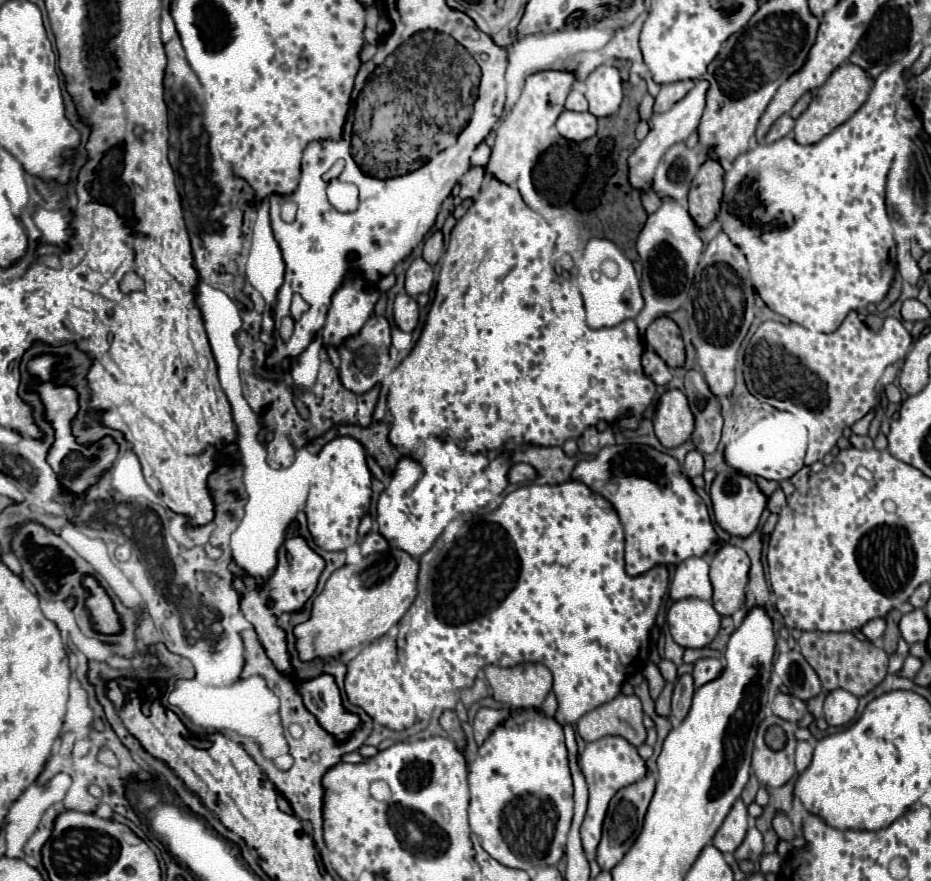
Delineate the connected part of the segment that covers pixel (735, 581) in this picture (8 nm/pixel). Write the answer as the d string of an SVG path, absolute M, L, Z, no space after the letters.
M723 545L711 561L713 607L721 617L731 617L745 603L745 585L749 581L749 557L743 549Z

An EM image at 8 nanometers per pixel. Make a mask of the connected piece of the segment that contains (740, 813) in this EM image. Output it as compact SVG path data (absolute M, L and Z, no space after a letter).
M737 799L729 815L725 817L723 825L715 833L713 845L721 853L735 853L741 841L745 839L745 833L747 833L747 807L741 799Z

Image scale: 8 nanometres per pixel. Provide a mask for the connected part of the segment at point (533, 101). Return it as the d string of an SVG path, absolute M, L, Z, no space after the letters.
M541 71L533 73L533 77L527 77L519 101L497 129L491 161L487 165L487 171L493 177L507 185L515 185L521 171L533 171L539 155L549 147L549 129L561 115L573 81L575 73L571 71Z

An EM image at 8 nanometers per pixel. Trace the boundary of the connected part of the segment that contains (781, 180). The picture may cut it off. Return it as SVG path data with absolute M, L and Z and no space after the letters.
M901 61L889 65L889 69L885 69L873 81L873 89L871 89L867 101L863 103L863 107L851 119L847 119L843 125L839 125L833 133L823 137L819 143L815 143L815 145L799 145L791 137L783 137L781 141L775 141L773 145L759 143L755 149L749 149L745 153L741 153L733 161L731 171L725 173L725 195L723 195L721 211L719 211L717 219L721 223L723 233L747 257L749 277L745 277L743 291L745 291L745 297L747 297L749 305L751 303L759 303L760 301L760 303L765 303L773 313L779 313L779 315L787 317L791 323L797 323L797 325L801 325L805 329L819 331L819 333L833 333L833 331L839 329L839 325L843 323L843 319L847 317L849 311L863 309L869 303L881 303L885 299L885 295L887 295L887 291L891 287L893 275L895 275L895 241L893 241L891 221L889 221L887 207L885 207L885 179L887 179L891 161L893 161L895 151L897 151L897 141L901 139L901 129L899 129L897 119L895 119L895 109L897 109L895 107L895 91L897 93L907 92L905 88L906 83L903 78L903 71L905 69L907 69L907 65L901 63Z

